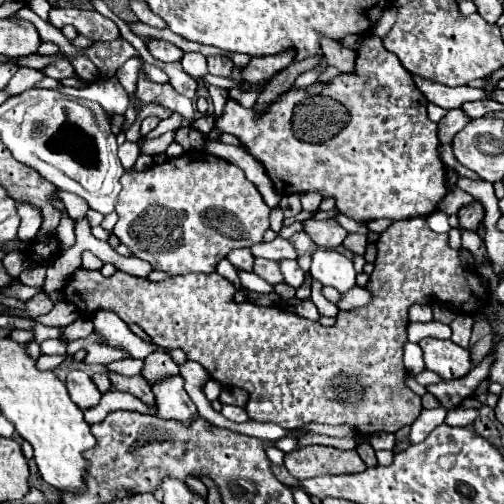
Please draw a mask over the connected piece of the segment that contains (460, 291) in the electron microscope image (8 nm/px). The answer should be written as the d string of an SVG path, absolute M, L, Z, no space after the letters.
M408 218L408 220L398 220L394 222L386 232L380 234L378 238L378 258L376 258L376 268L374 272L370 274L370 282L366 284L366 290L372 294L372 300L362 306L362 308L354 308L354 310L348 310L348 312L340 312L340 316L336 316L336 324L330 326L330 328L324 328L320 326L318 322L314 320L306 320L306 318L300 318L280 306L256 306L256 304L250 304L250 302L242 302L242 304L236 304L232 300L236 288L224 280L220 274L184 274L184 276L170 276L162 282L148 282L146 278L136 278L136 276L130 276L130 274L124 274L124 272L116 272L112 278L104 278L100 272L88 272L88 270L82 270L78 268L70 282L66 284L64 288L64 296L68 302L76 304L78 310L82 314L92 314L96 310L112 310L116 312L126 324L138 324L148 336L150 340L156 344L156 346L162 346L162 348L180 348L184 350L186 358L188 360L194 360L194 362L200 362L206 372L210 374L212 380L218 380L222 386L236 386L236 388L242 388L248 392L248 404L246 404L246 412L248 412L248 418L254 420L254 422L272 422L272 424L278 424L286 430L292 430L292 428L298 428L302 424L308 424L308 422L318 422L318 424L348 424L354 428L354 432L358 436L372 436L376 432L398 432L402 426L410 426L418 414L422 412L422 404L420 404L420 396L414 394L408 386L406 386L406 368L404 368L404 362L402 362L402 354L404 354L404 342L408 342L408 310L412 304L428 304L430 300L438 300L438 302L446 302L446 304L452 304L456 306L460 312L464 314L478 314L486 304L488 304L488 288L484 286L480 274L476 268L472 266L464 266L460 262L460 250L452 250L448 246L448 234L436 234L432 232L428 226L426 226L426 220L424 218Z

